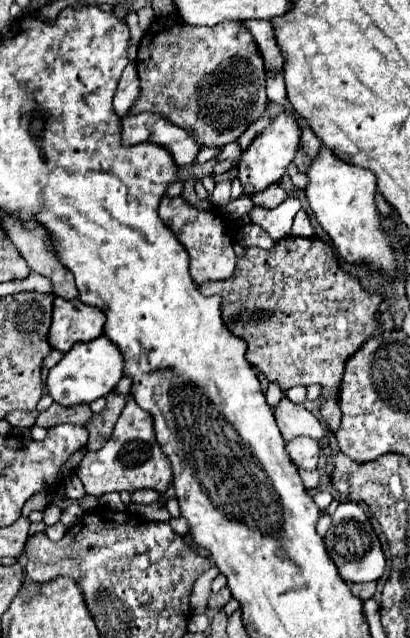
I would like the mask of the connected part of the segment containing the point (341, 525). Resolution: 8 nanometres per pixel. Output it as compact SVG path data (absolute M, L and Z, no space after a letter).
M341 502L339 508L333 514L331 528L325 536L325 548L335 562L339 576L343 580L351 582L371 582L379 580L385 572L385 556L379 544L377 534L373 532L373 526L369 522L367 510L355 502Z

